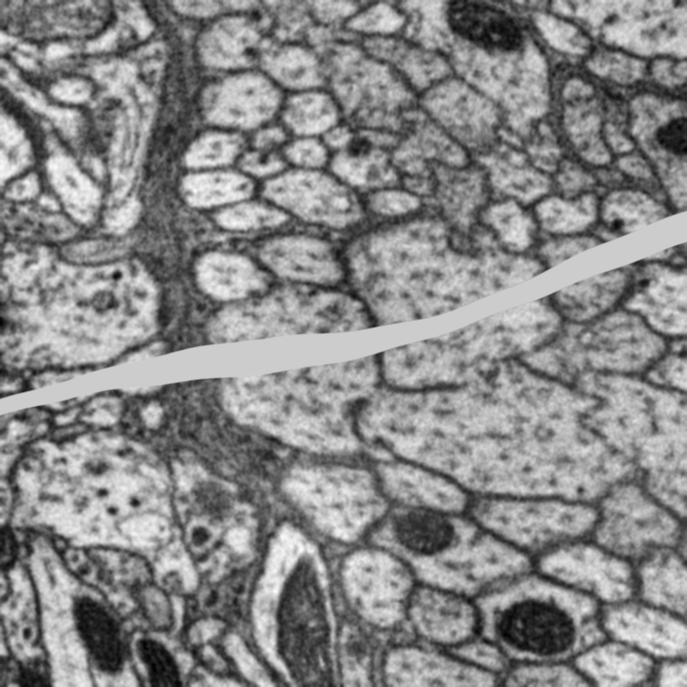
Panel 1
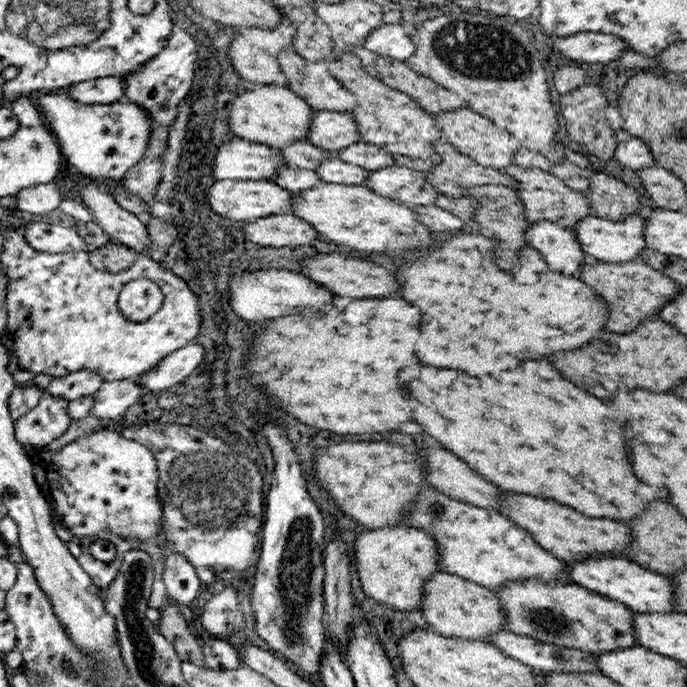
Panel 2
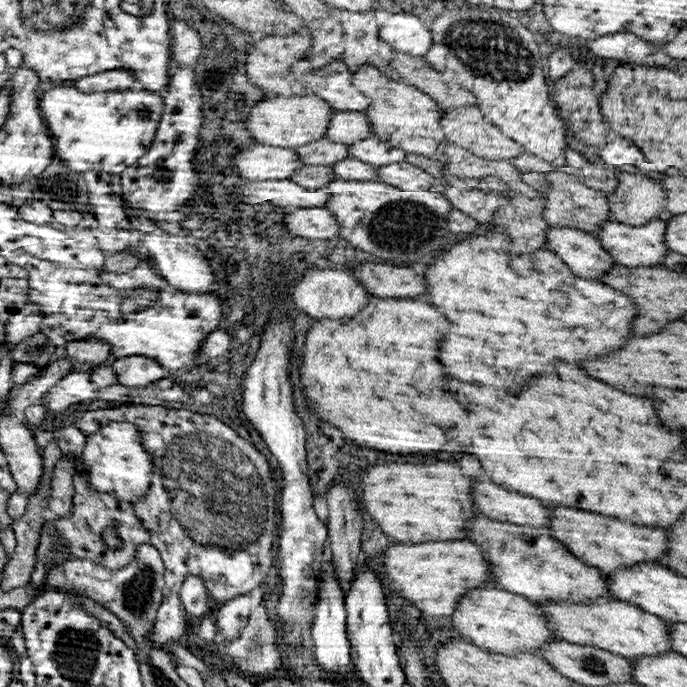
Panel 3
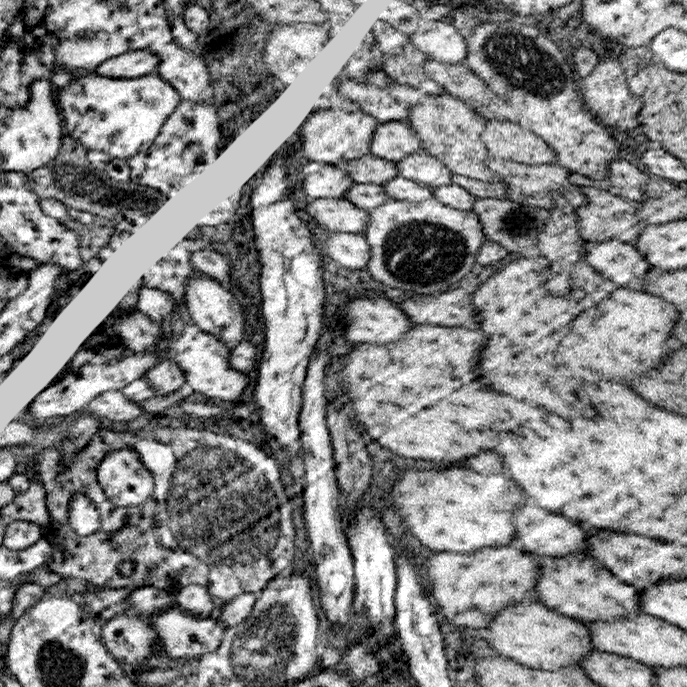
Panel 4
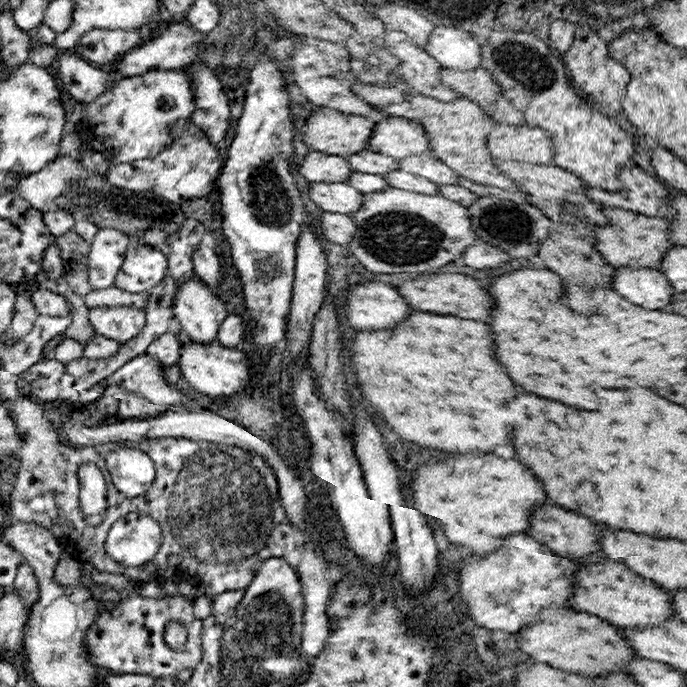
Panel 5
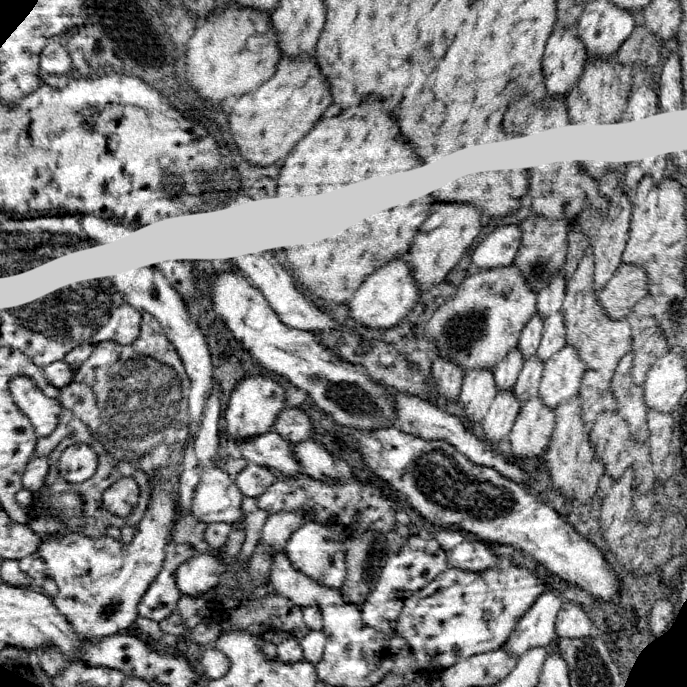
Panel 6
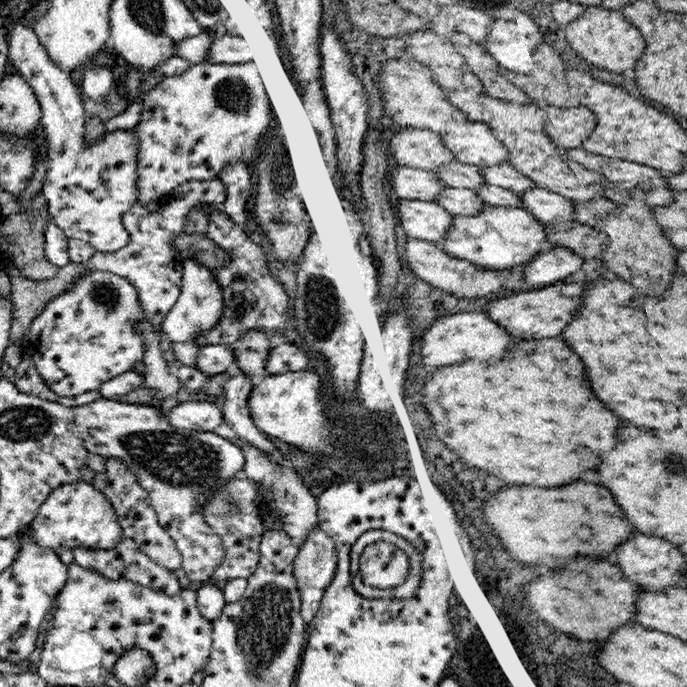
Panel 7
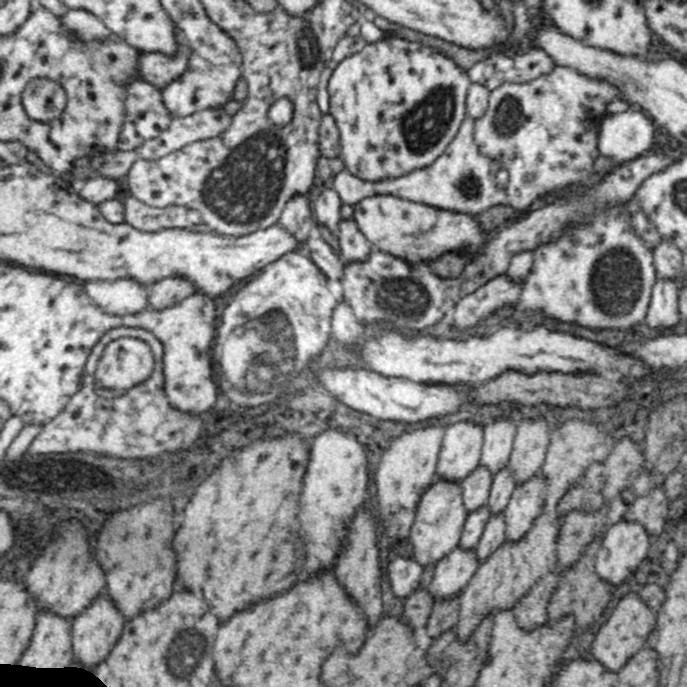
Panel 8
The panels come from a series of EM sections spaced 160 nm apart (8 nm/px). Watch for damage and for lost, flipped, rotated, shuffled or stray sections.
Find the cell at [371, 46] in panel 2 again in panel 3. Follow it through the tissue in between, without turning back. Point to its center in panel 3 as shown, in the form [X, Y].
[408, 34]

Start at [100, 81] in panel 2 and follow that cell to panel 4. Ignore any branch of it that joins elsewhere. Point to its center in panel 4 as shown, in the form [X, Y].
[140, 63]

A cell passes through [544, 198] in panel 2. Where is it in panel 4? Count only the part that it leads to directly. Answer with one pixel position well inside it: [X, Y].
[603, 218]

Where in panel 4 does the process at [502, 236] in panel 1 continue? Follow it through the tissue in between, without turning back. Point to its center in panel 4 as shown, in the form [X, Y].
[621, 261]

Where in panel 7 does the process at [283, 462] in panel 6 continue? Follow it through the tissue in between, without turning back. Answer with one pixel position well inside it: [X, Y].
[236, 413]

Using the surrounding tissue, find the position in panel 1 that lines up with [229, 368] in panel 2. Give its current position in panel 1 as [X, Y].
[235, 387]

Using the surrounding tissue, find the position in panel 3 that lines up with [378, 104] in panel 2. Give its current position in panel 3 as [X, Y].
[370, 99]

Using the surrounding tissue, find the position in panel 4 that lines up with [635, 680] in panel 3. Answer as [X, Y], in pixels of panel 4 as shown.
[630, 681]

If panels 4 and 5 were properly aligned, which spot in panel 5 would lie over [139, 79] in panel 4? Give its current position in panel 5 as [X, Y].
[138, 80]

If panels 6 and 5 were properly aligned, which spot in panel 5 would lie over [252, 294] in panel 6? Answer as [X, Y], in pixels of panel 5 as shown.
[352, 436]

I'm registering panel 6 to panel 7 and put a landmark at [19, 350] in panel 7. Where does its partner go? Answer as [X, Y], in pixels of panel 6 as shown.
[187, 629]

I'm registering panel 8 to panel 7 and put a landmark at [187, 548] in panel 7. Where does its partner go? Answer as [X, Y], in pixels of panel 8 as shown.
[164, 164]

